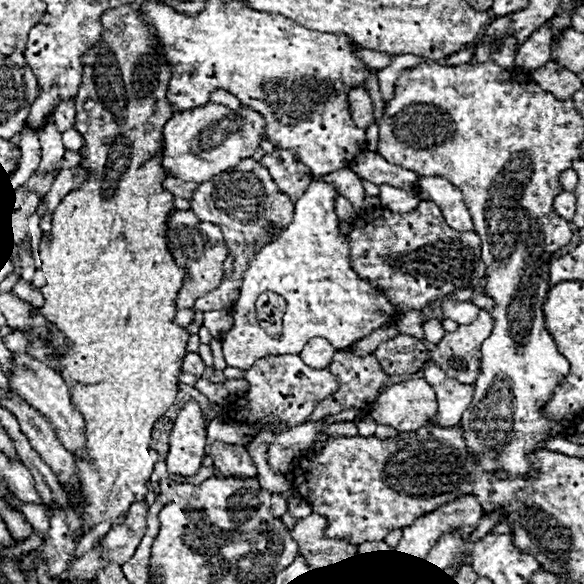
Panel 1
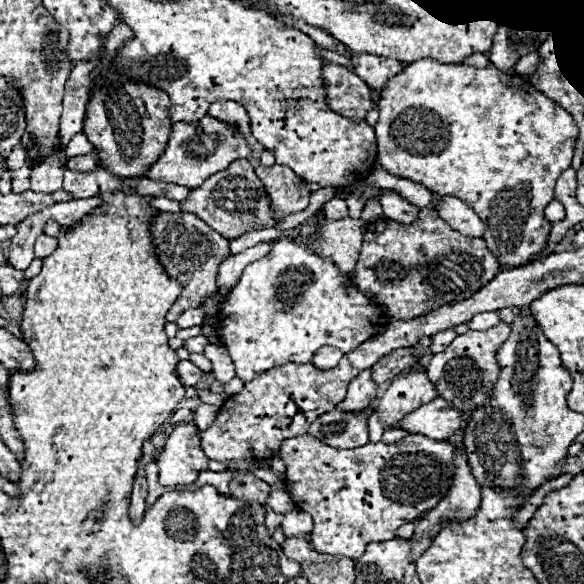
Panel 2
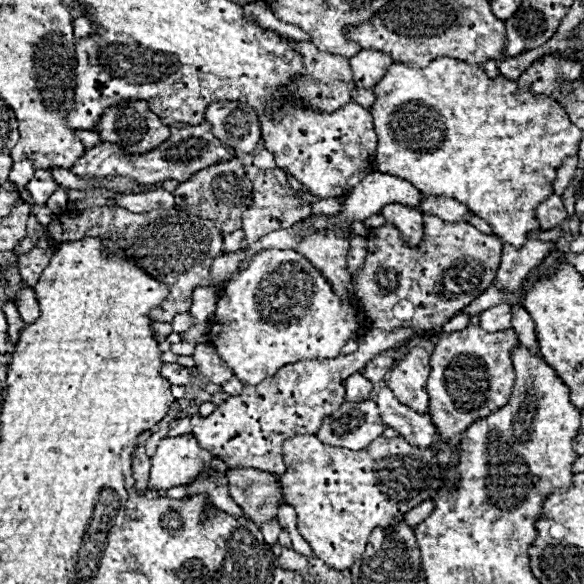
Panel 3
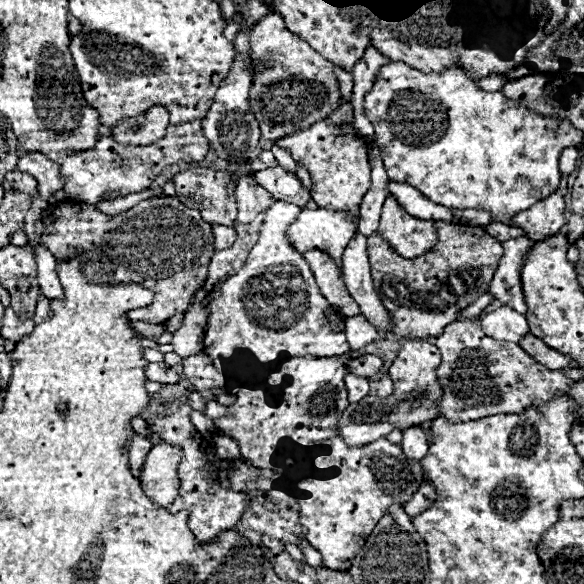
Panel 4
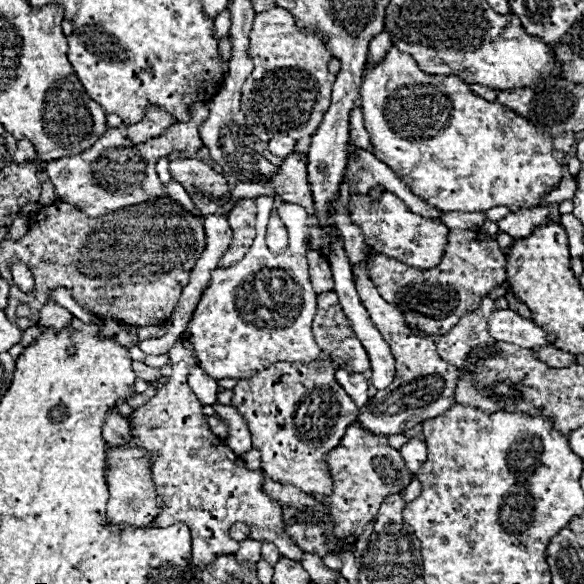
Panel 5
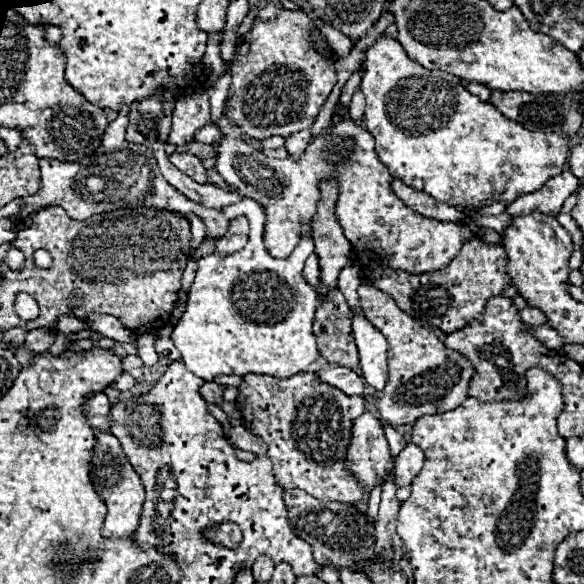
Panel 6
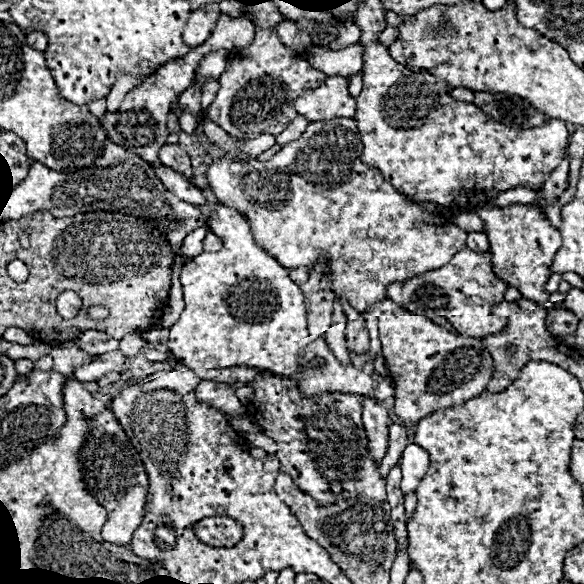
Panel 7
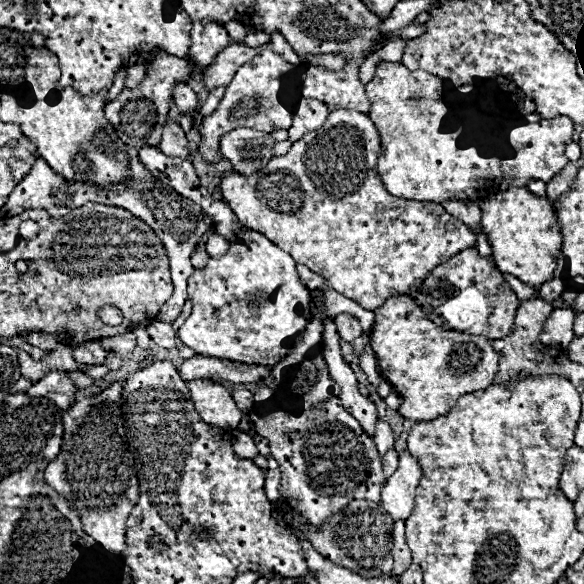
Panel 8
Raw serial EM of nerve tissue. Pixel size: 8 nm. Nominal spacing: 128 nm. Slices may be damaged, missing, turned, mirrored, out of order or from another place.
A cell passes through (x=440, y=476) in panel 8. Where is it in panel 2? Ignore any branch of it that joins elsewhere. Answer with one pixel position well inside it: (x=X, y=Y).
(x=517, y=444)

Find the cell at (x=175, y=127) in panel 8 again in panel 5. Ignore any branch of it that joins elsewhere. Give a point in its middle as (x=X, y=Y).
(x=194, y=174)

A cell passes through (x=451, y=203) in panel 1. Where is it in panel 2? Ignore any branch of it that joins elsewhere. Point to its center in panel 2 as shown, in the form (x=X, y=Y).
(x=460, y=217)

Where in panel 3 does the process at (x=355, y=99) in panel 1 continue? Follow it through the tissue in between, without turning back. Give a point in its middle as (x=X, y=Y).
(x=328, y=84)

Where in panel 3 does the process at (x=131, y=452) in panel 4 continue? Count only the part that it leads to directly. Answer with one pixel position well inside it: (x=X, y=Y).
(x=142, y=462)

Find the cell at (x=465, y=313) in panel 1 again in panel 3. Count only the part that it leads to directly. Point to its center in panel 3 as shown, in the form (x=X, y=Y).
(x=500, y=317)

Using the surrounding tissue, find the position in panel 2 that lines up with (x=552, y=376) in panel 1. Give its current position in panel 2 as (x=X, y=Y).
(x=555, y=384)

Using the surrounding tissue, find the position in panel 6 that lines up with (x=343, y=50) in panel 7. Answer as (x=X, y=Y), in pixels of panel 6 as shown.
(x=351, y=48)

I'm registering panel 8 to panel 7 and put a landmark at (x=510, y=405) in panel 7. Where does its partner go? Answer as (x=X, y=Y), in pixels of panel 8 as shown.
(x=502, y=407)

